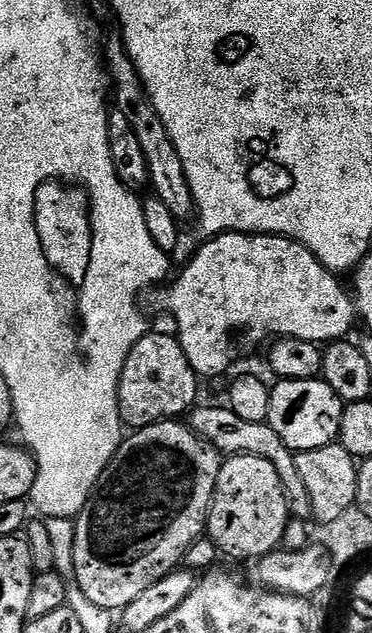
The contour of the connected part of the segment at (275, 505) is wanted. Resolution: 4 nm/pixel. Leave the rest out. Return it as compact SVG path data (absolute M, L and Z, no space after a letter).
M234 454L222 461L207 523L208 537L213 539L222 555L230 554L233 558L256 560L265 557L266 554L272 554L281 546L283 532L290 517L289 499L285 497L285 489L279 472L275 472L275 464L267 464L267 460L250 454Z

